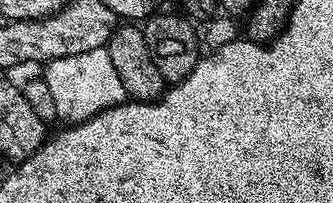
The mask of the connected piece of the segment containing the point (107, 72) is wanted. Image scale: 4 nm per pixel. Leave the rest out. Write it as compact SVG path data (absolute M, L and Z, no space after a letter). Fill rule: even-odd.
M94 48L94 52L78 52L78 56L62 56L47 63L43 70L44 83L46 88L50 88L48 102L56 109L57 116L64 124L82 124L103 110L129 101L126 88L122 88L122 79L105 48Z

